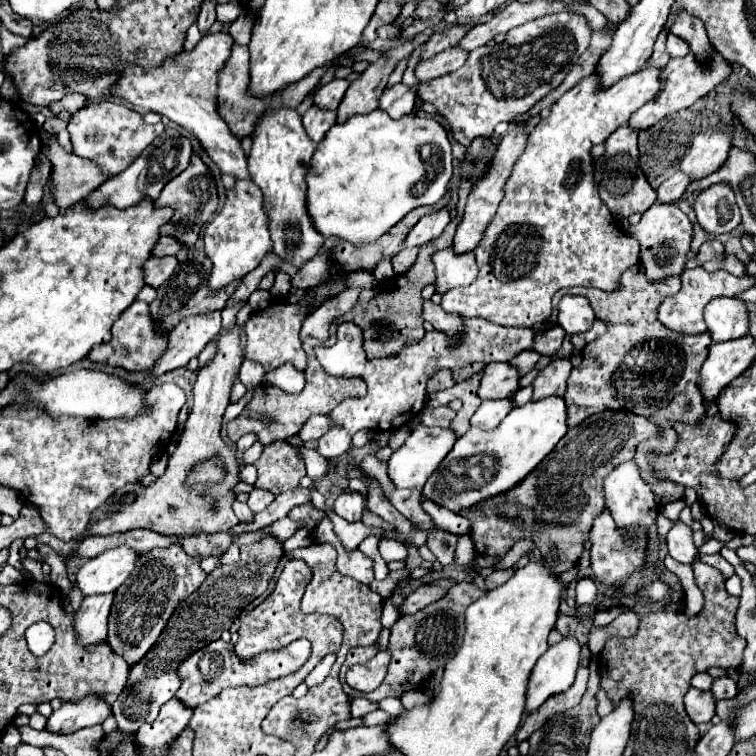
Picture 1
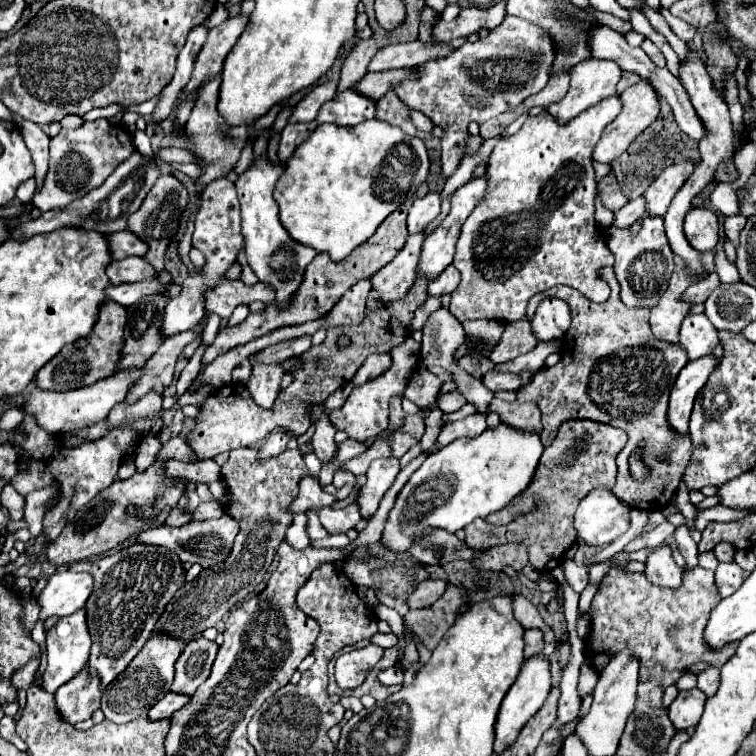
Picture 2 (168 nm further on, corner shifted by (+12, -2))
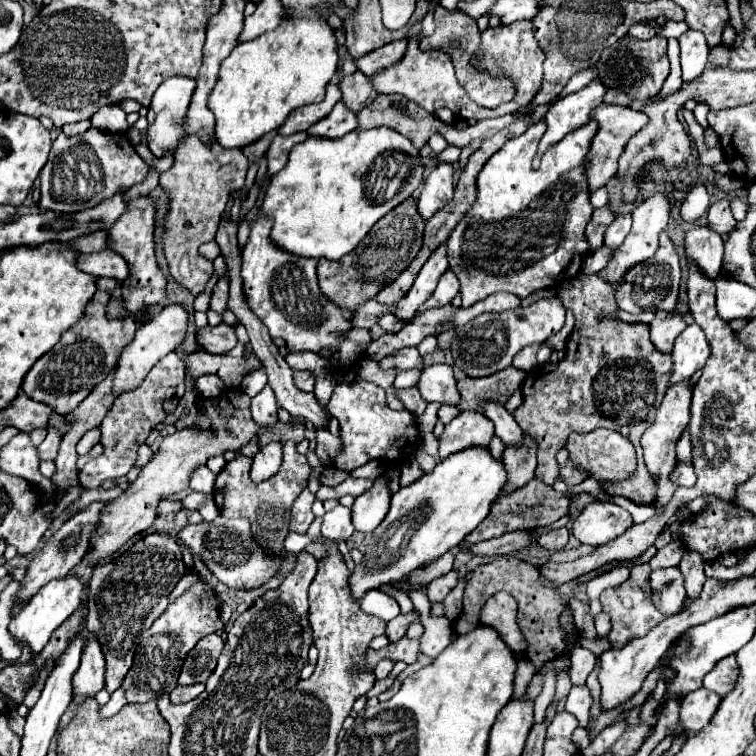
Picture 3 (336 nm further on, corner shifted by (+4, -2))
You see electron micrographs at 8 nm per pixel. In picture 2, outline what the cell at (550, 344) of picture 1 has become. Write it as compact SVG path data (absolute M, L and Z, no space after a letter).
M525 316L524 320L516 322L516 324L506 324L504 336L502 336L500 344L494 348L494 352L490 354L490 360L496 364L510 362L510 360L518 358L520 354L528 354L530 350L534 350L536 344L538 344L538 340Z

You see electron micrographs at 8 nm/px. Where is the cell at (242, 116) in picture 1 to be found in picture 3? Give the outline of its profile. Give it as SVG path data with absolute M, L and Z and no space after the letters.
M196 134L188 136L176 150L170 170L160 174L160 186L168 194L168 214L164 220L164 254L168 270L176 284L184 286L192 296L200 294L214 272L212 262L198 254L198 246L214 240L220 214L226 208L232 190L244 186L248 160L242 150L226 150L220 144L204 146Z

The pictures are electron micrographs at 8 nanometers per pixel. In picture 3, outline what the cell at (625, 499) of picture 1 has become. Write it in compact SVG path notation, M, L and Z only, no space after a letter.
M592 502L572 524L572 536L582 544L602 546L632 526L632 516L612 502Z

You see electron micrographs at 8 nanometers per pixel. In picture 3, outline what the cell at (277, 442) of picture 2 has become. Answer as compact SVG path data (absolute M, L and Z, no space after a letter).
M270 442L260 448L260 452L252 458L252 468L250 468L250 478L252 482L264 482L270 476L276 474L276 468L280 468L282 452L280 452L280 442Z

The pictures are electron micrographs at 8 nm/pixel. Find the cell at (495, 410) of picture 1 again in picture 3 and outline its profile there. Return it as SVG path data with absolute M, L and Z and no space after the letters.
M464 410L450 424L444 426L442 436L438 438L440 458L448 458L450 454L462 452L472 446L488 448L492 436L494 436L492 420L488 420L480 412Z

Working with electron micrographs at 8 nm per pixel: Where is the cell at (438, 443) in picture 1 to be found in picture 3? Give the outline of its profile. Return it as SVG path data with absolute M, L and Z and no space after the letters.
M378 478L374 486L358 496L352 504L352 524L358 532L370 534L386 516L390 506L390 492L388 492L388 482L386 478Z

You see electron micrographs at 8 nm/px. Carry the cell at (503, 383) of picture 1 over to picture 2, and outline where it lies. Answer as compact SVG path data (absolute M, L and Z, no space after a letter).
M458 390L448 392L448 394L440 396L440 400L438 400L438 408L440 408L442 412L446 412L446 414L460 410L464 404L466 404L466 398L464 398Z

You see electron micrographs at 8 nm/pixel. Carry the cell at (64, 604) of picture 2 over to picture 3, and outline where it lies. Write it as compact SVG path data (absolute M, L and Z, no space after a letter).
M66 576L60 580L52 580L48 582L44 588L40 588L40 592L22 608L22 612L18 612L10 624L8 624L8 632L10 636L16 640L16 644L22 648L24 644L30 648L32 654L38 654L50 640L52 632L80 606L82 600L82 590L84 584L80 584L80 580L76 580L74 576Z

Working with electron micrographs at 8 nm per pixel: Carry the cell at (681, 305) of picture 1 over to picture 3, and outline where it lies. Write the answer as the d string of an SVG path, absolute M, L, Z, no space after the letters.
M664 314L650 322L650 340L660 352L672 352L672 344L676 336L686 328L682 316Z

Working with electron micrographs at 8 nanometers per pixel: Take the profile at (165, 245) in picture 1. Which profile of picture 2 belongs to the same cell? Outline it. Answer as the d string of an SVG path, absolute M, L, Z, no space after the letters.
M130 230L114 232L112 236L108 236L108 240L114 260L124 260L128 256L144 256L148 252L148 244L144 244L144 240L134 236Z

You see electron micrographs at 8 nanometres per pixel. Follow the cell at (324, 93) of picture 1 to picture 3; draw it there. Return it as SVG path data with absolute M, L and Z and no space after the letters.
M328 84L326 98L320 104L308 104L308 106L302 106L302 108L294 110L288 116L288 120L278 128L278 134L286 136L286 134L308 130L312 124L316 124L318 120L328 116L338 100L340 100L340 88L338 88L338 84Z

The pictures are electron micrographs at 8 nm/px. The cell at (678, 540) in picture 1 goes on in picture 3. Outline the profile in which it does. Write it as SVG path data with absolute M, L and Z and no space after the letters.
M660 568L650 574L652 586L652 604L666 616L672 616L682 610L686 592L682 572L674 568Z

